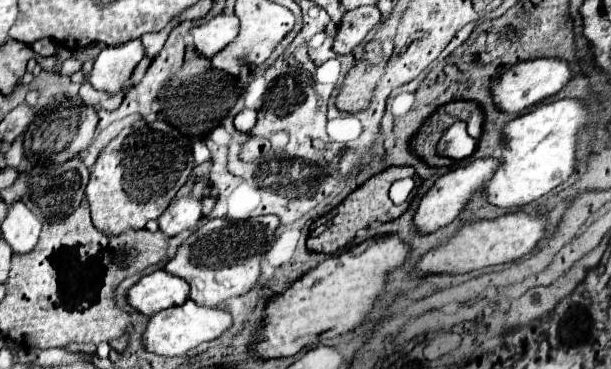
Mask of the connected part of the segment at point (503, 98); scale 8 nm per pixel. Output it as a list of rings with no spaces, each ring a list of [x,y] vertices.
[[[538,58],[520,62],[518,66],[506,70],[502,78],[492,86],[494,102],[504,112],[524,112],[530,106],[540,104],[542,100],[558,94],[572,80],[572,66],[564,58]]]

